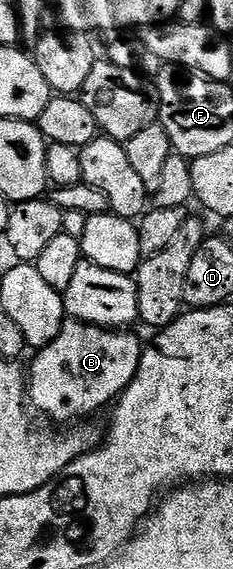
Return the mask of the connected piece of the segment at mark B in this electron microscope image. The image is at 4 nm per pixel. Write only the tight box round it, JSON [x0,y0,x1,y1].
[25,319,145,427]

